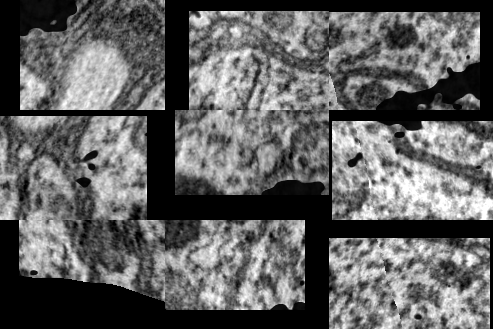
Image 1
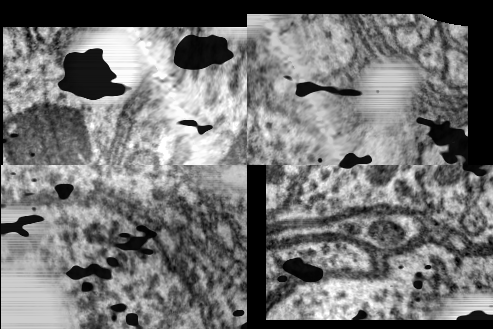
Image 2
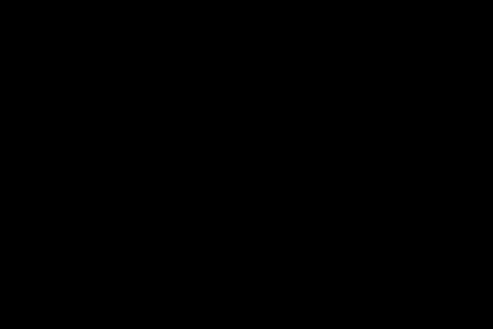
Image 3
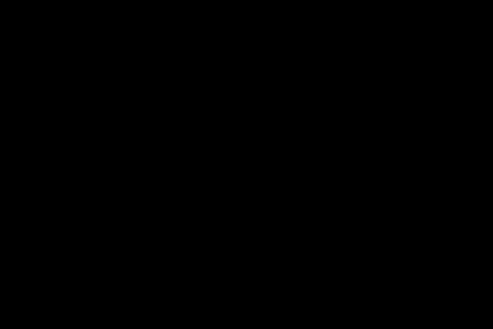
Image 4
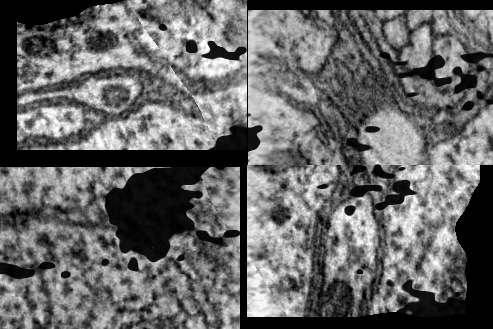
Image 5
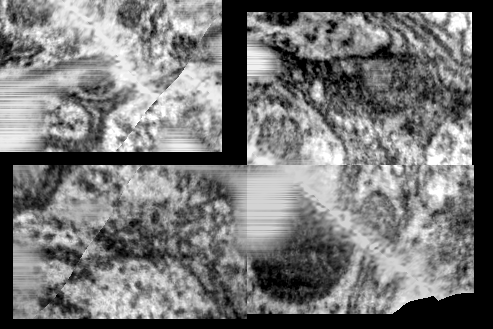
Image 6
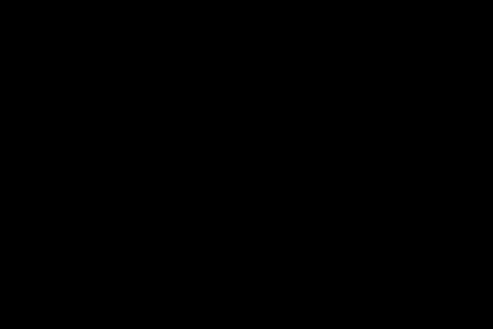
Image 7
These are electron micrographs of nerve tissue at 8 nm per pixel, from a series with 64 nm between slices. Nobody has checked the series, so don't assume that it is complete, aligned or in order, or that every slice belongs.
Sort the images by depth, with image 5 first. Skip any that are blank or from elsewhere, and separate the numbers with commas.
5, 1, 2, 6

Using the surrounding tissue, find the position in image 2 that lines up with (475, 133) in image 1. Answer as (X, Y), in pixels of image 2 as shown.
(290, 242)

